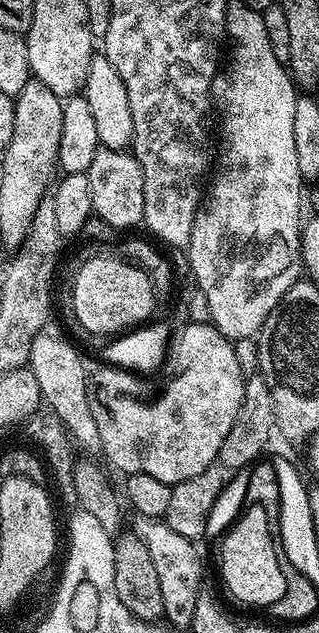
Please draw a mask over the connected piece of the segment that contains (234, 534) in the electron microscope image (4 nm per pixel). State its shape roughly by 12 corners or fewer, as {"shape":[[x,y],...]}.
{"shape":[[262,506],[220,544],[234,599],[268,610],[286,594]]}

